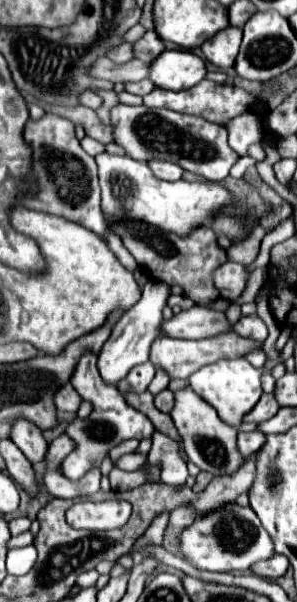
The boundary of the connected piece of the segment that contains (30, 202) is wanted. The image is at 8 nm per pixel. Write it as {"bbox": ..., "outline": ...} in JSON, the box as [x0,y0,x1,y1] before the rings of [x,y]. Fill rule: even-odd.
{"bbox":[21,113,107,235],"outline":[[[47,113],[43,119],[27,123],[25,139],[33,147],[33,171],[35,179],[39,181],[39,193],[23,197],[21,205],[31,211],[63,217],[67,221],[87,227],[97,235],[105,235],[107,221],[101,211],[97,165],[95,159],[87,155],[79,145],[73,123],[59,115]]]}

